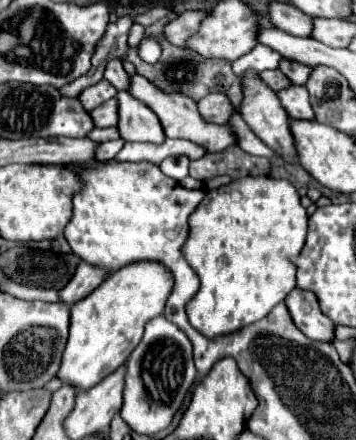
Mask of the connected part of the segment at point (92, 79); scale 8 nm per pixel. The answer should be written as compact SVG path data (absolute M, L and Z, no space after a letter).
M120 17L116 23L110 23L104 37L96 43L96 49L94 49L94 55L92 55L92 69L90 73L82 75L80 79L72 81L70 85L62 87L62 95L70 95L70 97L76 97L82 89L98 83L102 79L102 73L104 73L104 67L110 59L120 59L126 49L128 49L128 31L132 27L132 19L130 17Z

